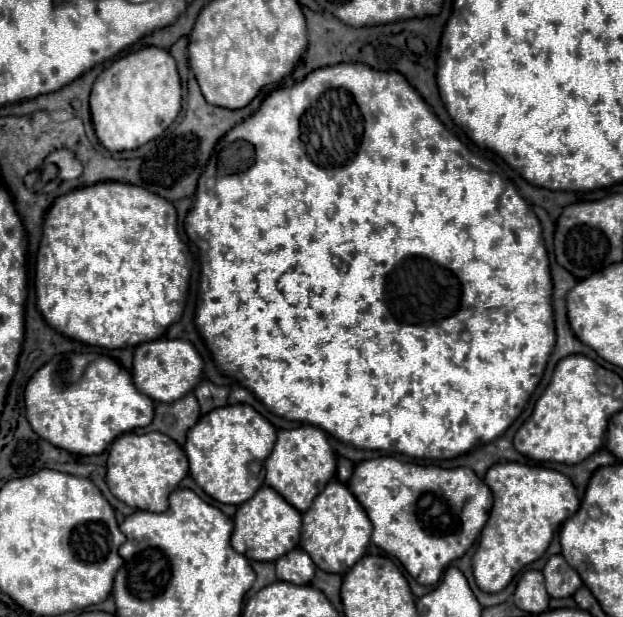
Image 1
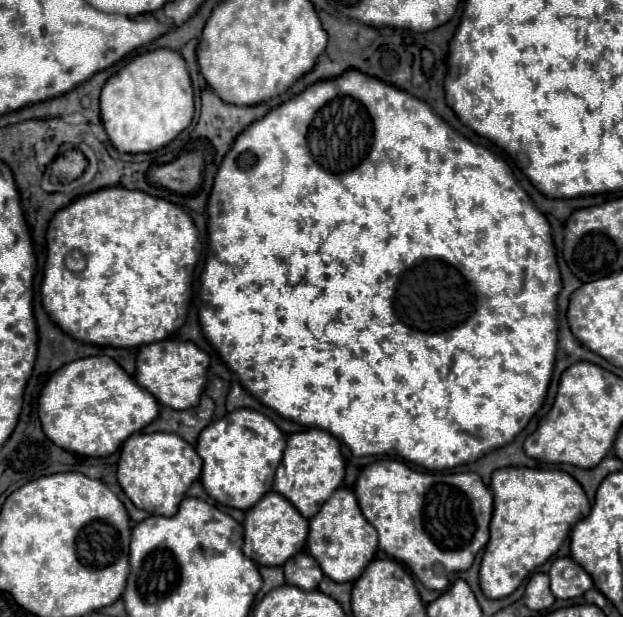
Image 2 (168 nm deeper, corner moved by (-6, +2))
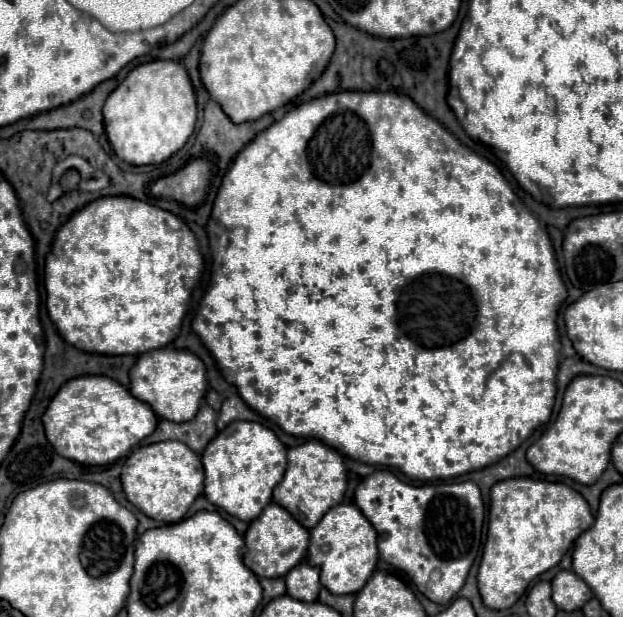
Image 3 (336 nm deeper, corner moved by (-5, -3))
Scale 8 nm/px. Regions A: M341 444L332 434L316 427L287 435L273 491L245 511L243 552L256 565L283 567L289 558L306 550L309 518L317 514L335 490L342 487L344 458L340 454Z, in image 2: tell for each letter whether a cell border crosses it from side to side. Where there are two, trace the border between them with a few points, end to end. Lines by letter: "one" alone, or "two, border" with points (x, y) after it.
A: two, border (273, 491), (275, 490), (283, 495), (308, 519)

